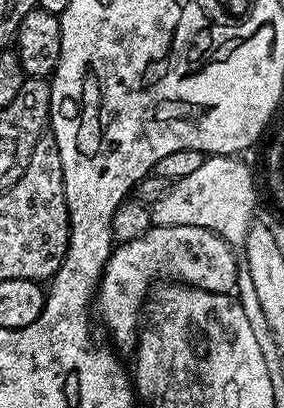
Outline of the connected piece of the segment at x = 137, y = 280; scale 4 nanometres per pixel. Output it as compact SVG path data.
M171 225L150 227L143 237L135 237L135 241L127 241L114 246L105 268L101 271L99 290L95 295L95 311L101 314L101 323L109 330L113 338L114 348L132 352L137 345L139 334L138 320L128 319L121 315L117 319L117 311L113 303L129 303L129 311L140 316L143 304L150 294L151 288L160 275L169 281L182 285L198 287L200 291L214 291L217 295L228 295L236 285L236 269L238 256L233 256L234 248L223 237L214 231L208 231L195 225Z

